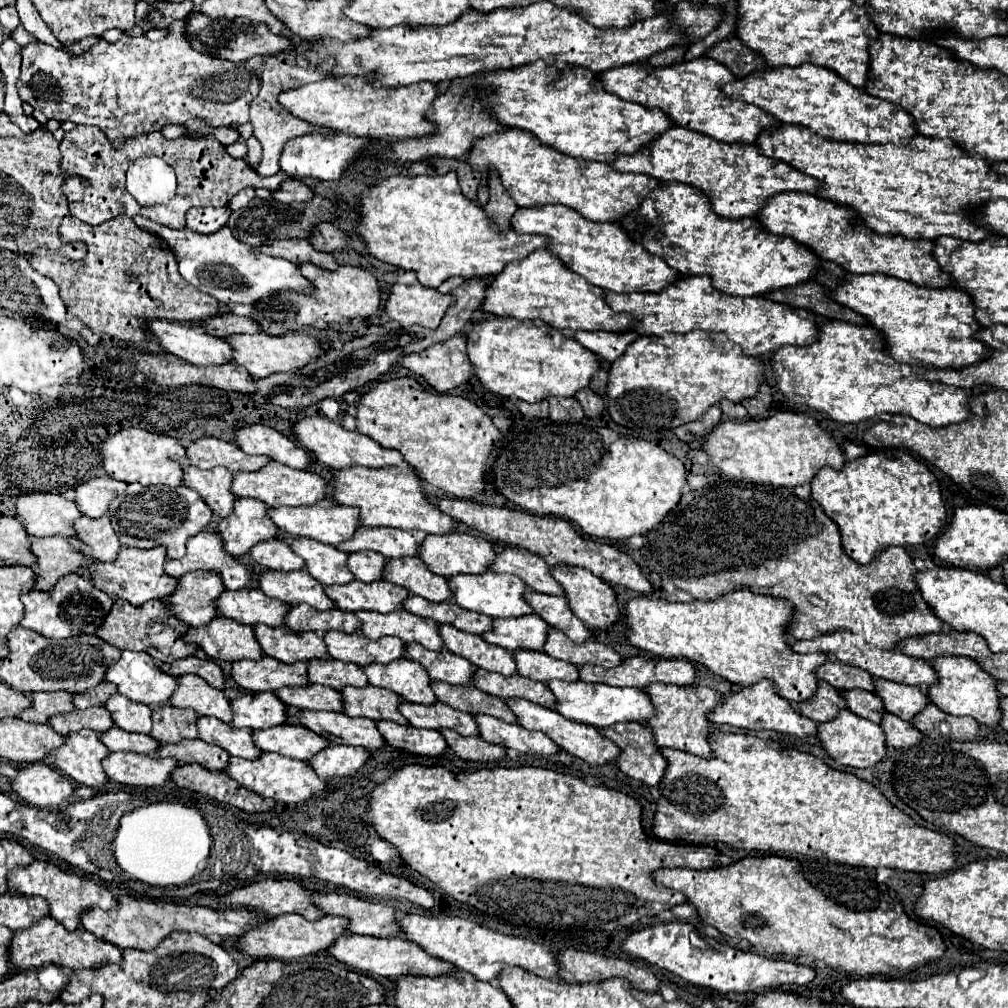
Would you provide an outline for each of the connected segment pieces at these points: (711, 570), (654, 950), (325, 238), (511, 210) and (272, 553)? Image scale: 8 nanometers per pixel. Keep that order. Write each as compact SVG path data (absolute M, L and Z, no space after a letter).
M713 480L707 488L687 490L679 506L645 536L649 544L643 554L649 574L671 580L679 590L691 592L697 600L715 600L727 592L747 588L755 594L779 596L793 602L797 614L793 626L789 626L789 634L797 640L809 640L845 628L861 634L871 646L895 650L909 636L945 630L945 624L933 614L933 608L917 590L917 568L905 548L893 546L867 566L853 562L843 550L839 526L821 510L819 502L811 496L799 496L789 488L745 480Z
M687 922L659 924L655 928L645 928L645 930L633 932L631 936L627 936L623 940L621 948L625 952L629 952L631 956L647 960L653 966L665 968L691 984L707 986L707 988L719 990L723 994L727 994L727 992L747 994L747 992L771 990L771 988L781 988L781 986L803 986L815 978L815 970L809 966L799 966L793 962L765 958L759 954L751 954L751 952L743 952L737 948L719 944L719 942L711 942L711 946L717 952L695 950L689 944L689 933L691 933L691 924L687 924Z
M321 224L317 228L317 236L313 234L309 240L317 250L323 252L335 252L335 250L339 252L349 246L349 236L335 224Z
M489 170L489 192L491 192L491 198L485 206L487 214L491 218L495 218L499 228L509 228L509 220L515 214L517 204L513 202L509 192L505 188L501 188L501 184L497 180L497 172L493 172L493 170Z
M273 538L267 542L259 542L257 546L251 548L251 556L257 564L271 568L271 570L281 570L281 572L293 572L293 570L303 570L305 562L293 550L289 550L287 542Z

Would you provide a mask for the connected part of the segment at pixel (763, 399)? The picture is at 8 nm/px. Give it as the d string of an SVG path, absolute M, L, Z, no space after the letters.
M761 384L761 390L757 392L757 396L743 400L743 406L747 408L751 418L759 418L765 416L771 408L771 388L767 384Z

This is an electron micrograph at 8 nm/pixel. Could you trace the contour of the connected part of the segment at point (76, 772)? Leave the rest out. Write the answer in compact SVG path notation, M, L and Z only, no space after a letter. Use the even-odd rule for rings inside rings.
M79 730L65 738L65 744L53 752L53 764L65 776L85 784L89 788L99 788L107 784L107 774L101 762L109 756L107 746L101 742L101 734L93 730Z

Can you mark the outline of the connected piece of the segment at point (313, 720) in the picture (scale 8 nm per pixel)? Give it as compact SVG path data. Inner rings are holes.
M301 712L301 724L313 732L329 738L333 744L363 746L367 750L381 748L385 740L377 724L369 718L351 718L343 712Z

